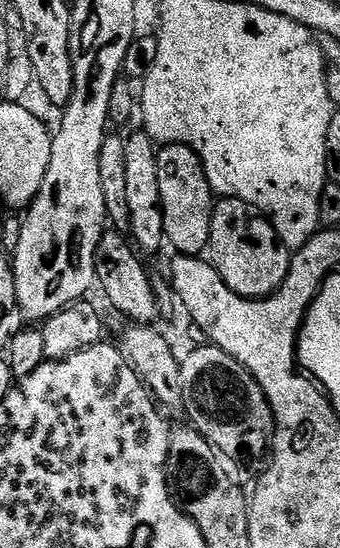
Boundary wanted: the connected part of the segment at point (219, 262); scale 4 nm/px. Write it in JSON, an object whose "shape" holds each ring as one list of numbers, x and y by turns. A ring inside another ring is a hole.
{"shape":[[222,197,213,206,207,253,227,287,241,297,268,297,276,293,289,274,291,253,277,238,272,223,245,201,234,197]]}

